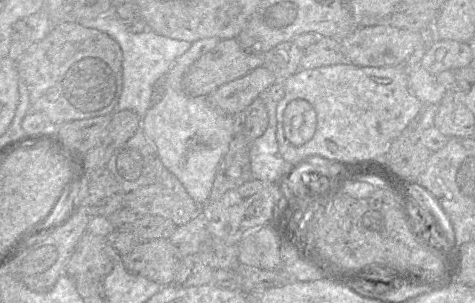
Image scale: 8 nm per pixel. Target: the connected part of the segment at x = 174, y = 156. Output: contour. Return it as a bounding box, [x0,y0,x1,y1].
[141,37,239,206]

